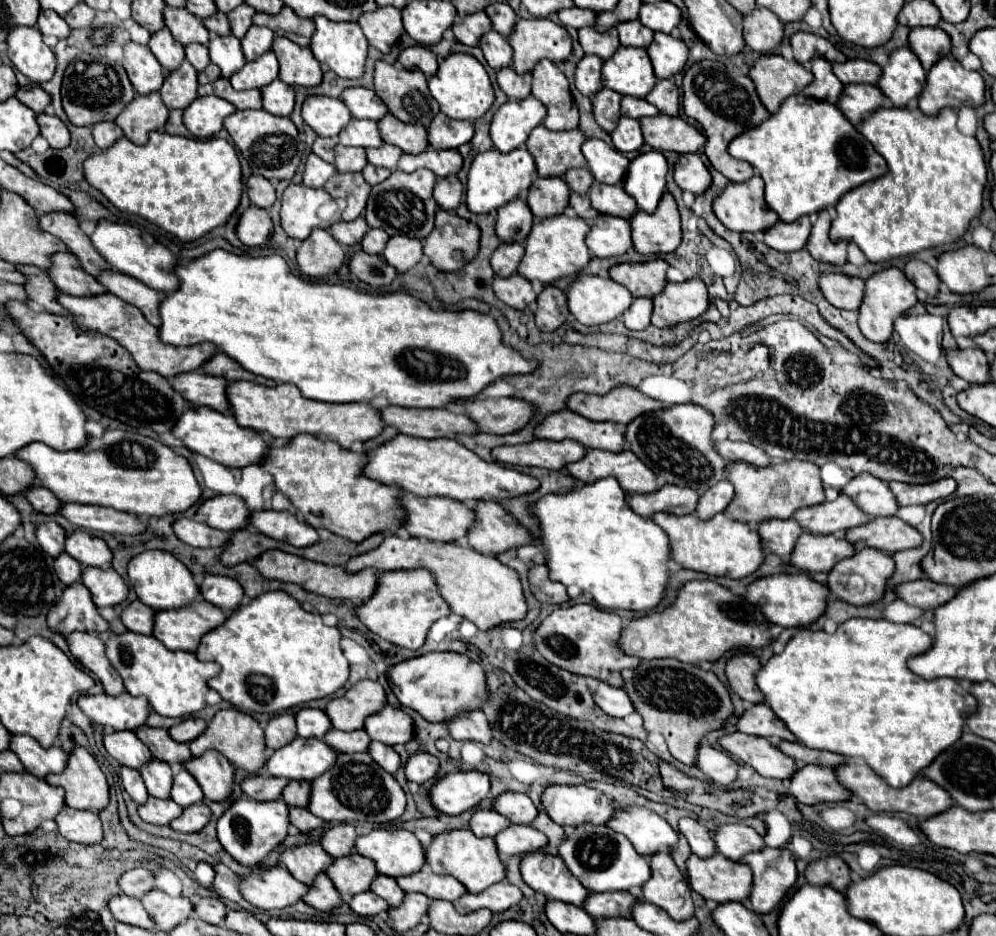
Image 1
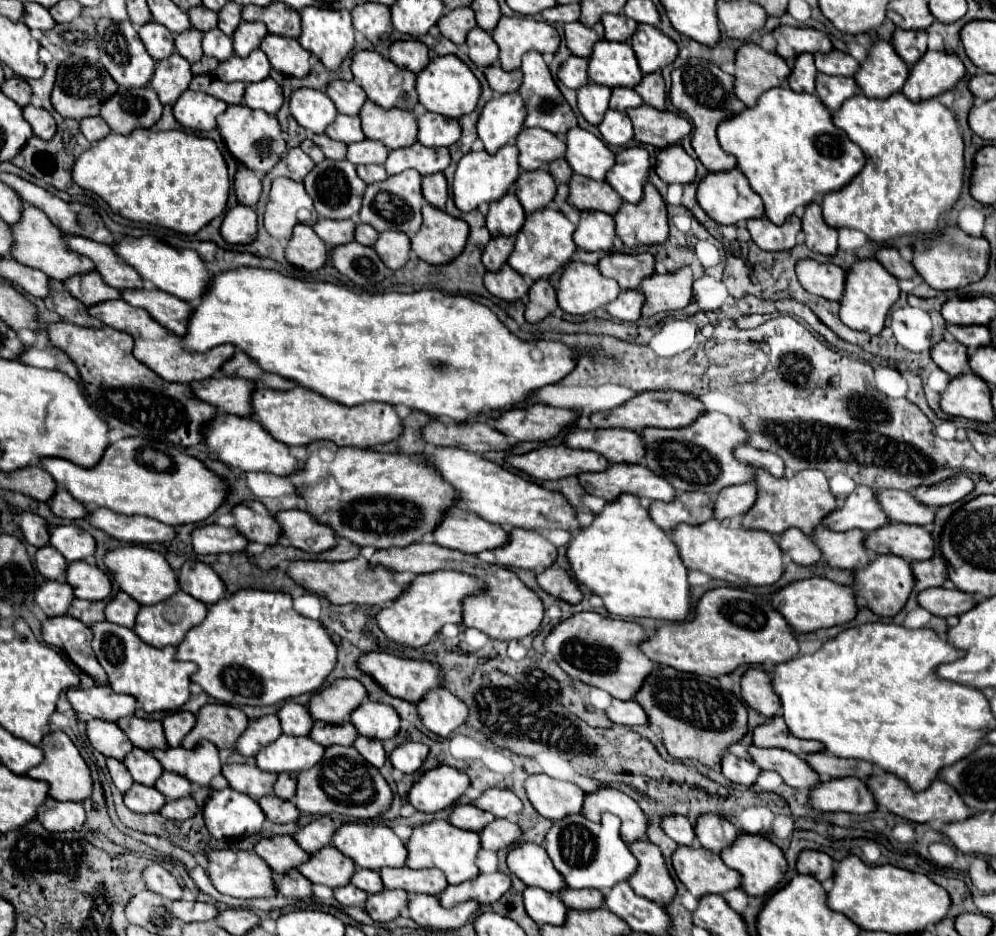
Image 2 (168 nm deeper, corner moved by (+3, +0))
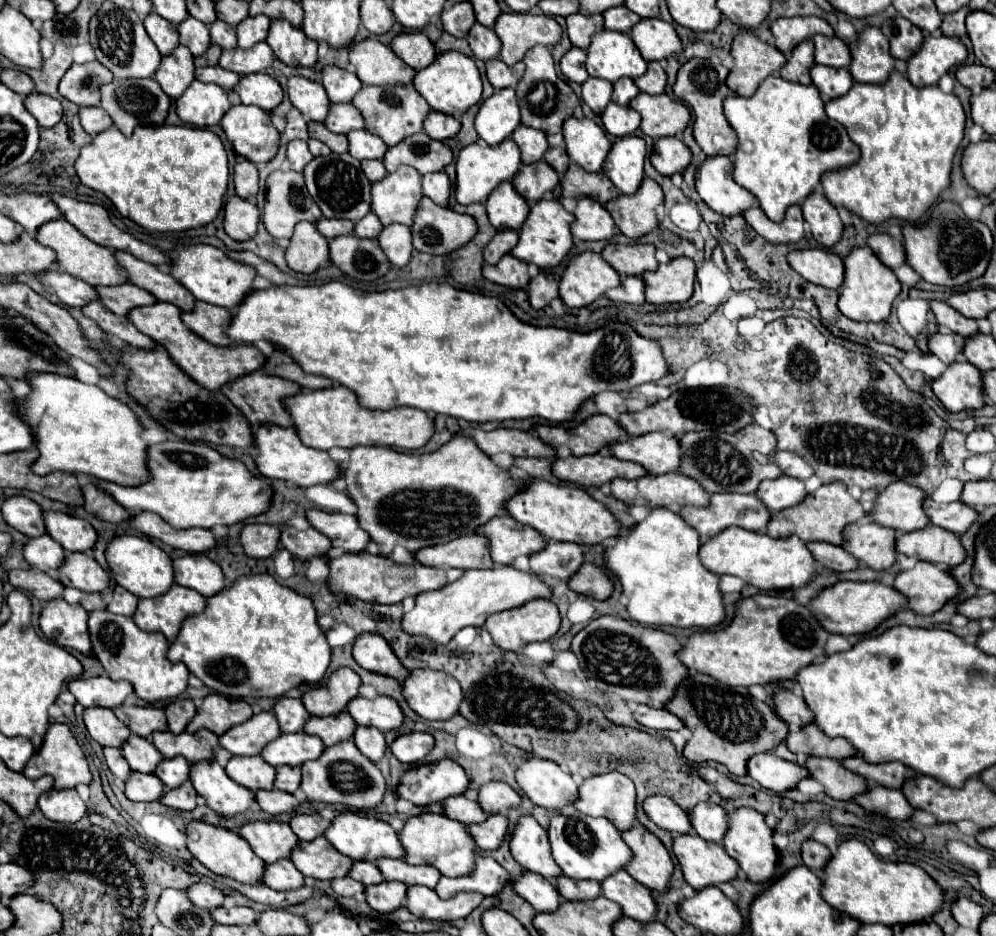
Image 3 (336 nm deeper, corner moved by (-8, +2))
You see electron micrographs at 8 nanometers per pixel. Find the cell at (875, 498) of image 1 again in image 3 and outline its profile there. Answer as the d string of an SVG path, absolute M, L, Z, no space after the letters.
M927 498L927 500L923 500L923 508L925 508L925 514L931 520L931 524L941 526L949 532L955 532L957 536L961 536L977 518L977 512L969 506L965 506L963 502L939 504L939 502L933 502L931 498Z

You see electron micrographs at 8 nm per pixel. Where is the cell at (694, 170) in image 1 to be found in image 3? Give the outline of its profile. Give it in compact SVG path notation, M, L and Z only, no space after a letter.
M665 138L655 140L655 148L651 154L651 164L655 170L663 176L673 176L685 172L685 168L691 164L693 154L691 150L679 140L679 138Z

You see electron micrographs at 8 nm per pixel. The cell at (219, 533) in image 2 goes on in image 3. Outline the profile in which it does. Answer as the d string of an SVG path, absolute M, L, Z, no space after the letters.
M245 524L239 542L249 558L267 558L279 546L279 528L269 524Z

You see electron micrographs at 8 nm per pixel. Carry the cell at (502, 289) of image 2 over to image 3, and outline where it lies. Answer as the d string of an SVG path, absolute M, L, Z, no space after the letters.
M503 256L499 260L499 264L495 264L495 266L485 264L483 276L495 284L515 288L515 290L527 288L529 280L531 280L529 272L527 272L527 264L517 260L515 256Z

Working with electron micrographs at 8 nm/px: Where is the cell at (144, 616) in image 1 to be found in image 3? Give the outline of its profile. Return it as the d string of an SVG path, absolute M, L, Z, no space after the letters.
M115 586L113 600L107 606L107 610L113 614L121 614L121 616L133 616L137 612L137 604L139 604L137 596L133 596L131 592L127 592L121 586Z

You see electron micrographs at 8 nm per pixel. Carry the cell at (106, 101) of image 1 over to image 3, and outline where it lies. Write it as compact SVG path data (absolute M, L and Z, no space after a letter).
M101 62L73 64L59 82L59 94L81 108L99 106L101 86L107 82L113 82L113 74Z

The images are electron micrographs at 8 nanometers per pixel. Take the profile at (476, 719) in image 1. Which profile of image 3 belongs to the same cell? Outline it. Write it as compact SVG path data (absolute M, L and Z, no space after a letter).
M411 670L403 682L403 696L425 720L449 720L459 714L463 692L459 682L433 670Z

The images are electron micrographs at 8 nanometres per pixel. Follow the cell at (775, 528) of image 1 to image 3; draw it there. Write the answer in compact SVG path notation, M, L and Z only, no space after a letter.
M807 542L809 552L815 556L819 566L837 570L837 572L847 572L857 568L857 560L847 554L841 546L829 544L829 542Z

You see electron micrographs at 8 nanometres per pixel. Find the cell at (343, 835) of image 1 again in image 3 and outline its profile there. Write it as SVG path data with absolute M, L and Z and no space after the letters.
M301 814L301 816L295 816L289 822L289 826L299 836L301 842L311 842L317 836L325 834L325 830L331 826L331 820L325 820L319 814Z

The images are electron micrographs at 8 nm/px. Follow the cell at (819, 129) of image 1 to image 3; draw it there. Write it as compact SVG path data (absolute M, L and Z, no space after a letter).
M767 76L751 98L733 96L727 98L723 106L725 106L727 122L739 136L733 178L737 184L741 184L743 188L747 188L757 196L759 206L773 222L781 222L789 206L803 204L803 200L815 190L815 186L821 184L821 176L827 170L849 168L861 158L859 146L853 144L843 124L831 120L825 114L825 102L813 84L801 86L781 80L781 76Z

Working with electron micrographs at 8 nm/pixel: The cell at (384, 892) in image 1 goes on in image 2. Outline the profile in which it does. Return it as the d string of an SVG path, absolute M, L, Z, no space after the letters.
M358 868L352 876L352 884L358 886L360 890L368 892L368 894L376 894L376 892L382 892L384 890L384 884L382 884L382 878L378 876L378 872L374 870L364 870L364 868Z

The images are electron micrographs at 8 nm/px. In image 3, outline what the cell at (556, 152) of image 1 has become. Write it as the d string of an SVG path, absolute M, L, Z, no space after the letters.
M521 126L521 128L517 128L517 132L513 132L511 138L521 148L521 160L525 164L533 164L533 162L543 160L545 152L549 150L547 134L541 132L541 130L537 130L537 128Z

